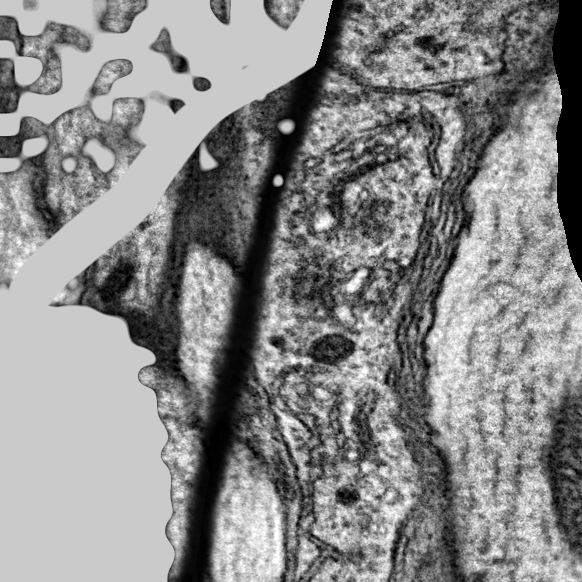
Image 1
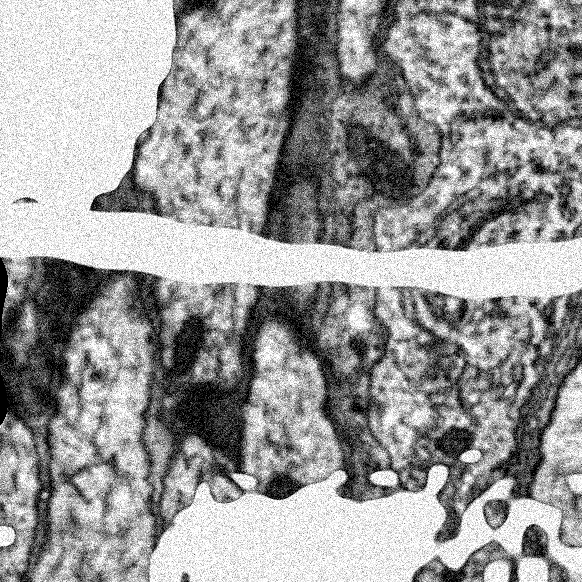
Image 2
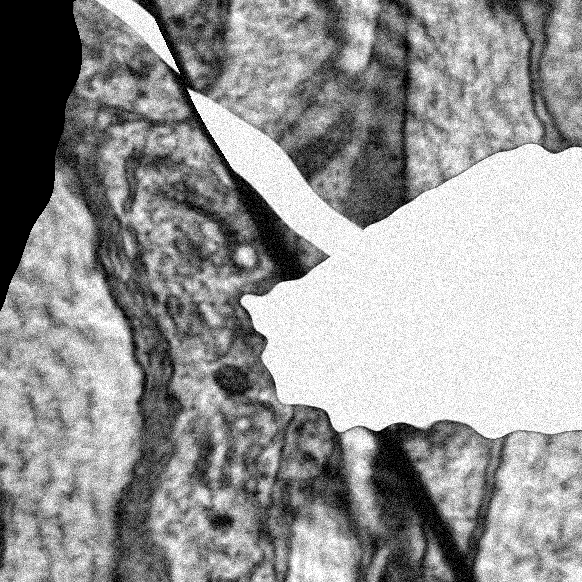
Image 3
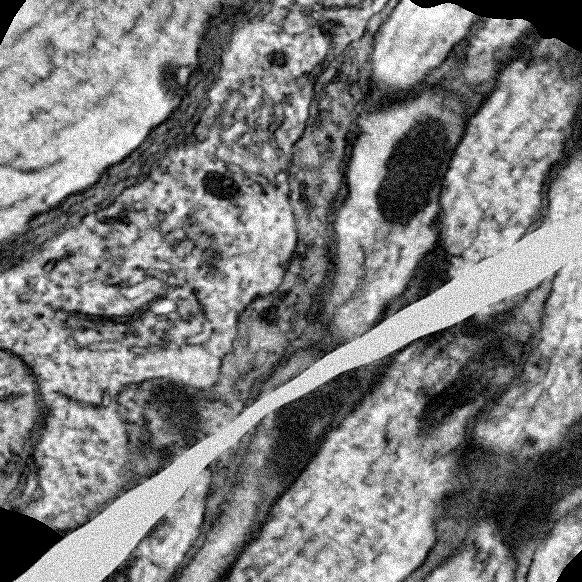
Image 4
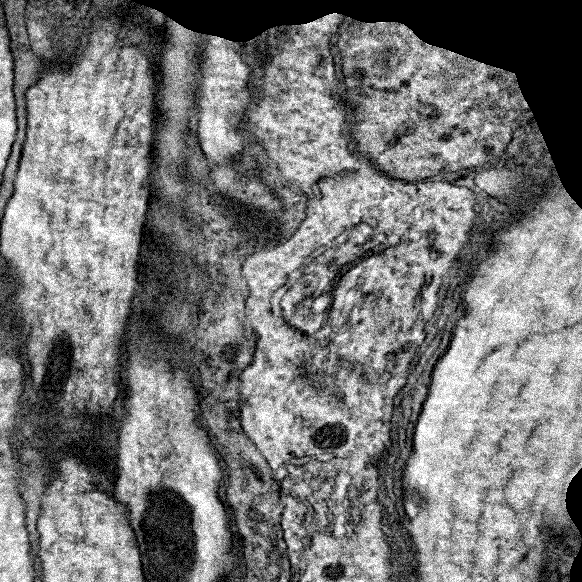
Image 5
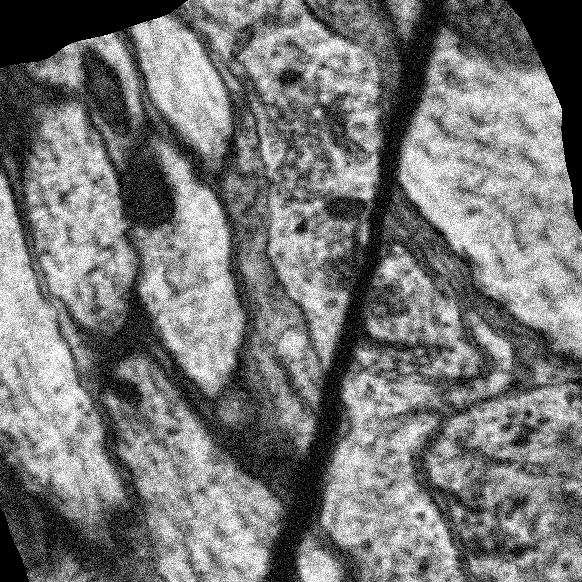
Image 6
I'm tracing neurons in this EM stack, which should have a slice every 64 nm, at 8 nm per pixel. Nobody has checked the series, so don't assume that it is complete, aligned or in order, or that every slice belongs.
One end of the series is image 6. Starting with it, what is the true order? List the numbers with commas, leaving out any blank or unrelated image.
6, 1, 3, 2, 5, 4

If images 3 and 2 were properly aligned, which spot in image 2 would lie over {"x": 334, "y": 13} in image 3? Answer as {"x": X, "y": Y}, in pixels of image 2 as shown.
{"x": 380, "y": 9}

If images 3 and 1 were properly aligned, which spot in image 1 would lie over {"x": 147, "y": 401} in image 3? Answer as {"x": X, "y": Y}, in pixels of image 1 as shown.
{"x": 418, "y": 366}

